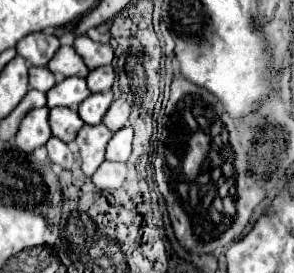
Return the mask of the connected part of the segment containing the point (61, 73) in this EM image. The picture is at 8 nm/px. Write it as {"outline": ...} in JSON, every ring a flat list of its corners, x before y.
{"outline":[[59,47,53,61,49,61,49,69,53,73,57,83,63,81,67,77,87,77,89,69,83,63,83,59,77,55,77,51,73,47]]}

